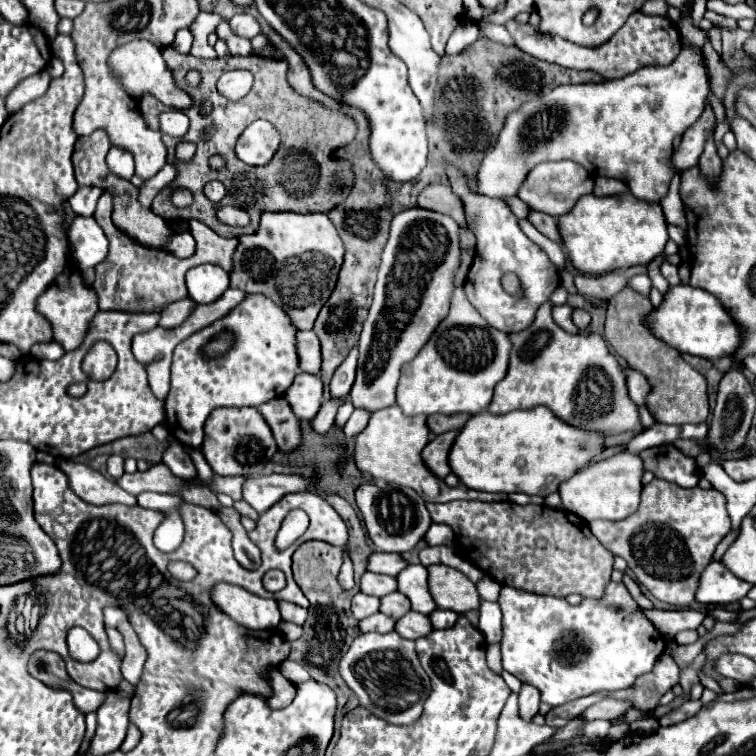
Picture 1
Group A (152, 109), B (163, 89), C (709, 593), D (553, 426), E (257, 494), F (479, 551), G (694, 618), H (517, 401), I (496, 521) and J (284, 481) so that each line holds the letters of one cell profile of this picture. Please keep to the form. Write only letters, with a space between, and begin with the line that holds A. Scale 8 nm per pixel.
A
B
C
D
E J
F I
G
H

